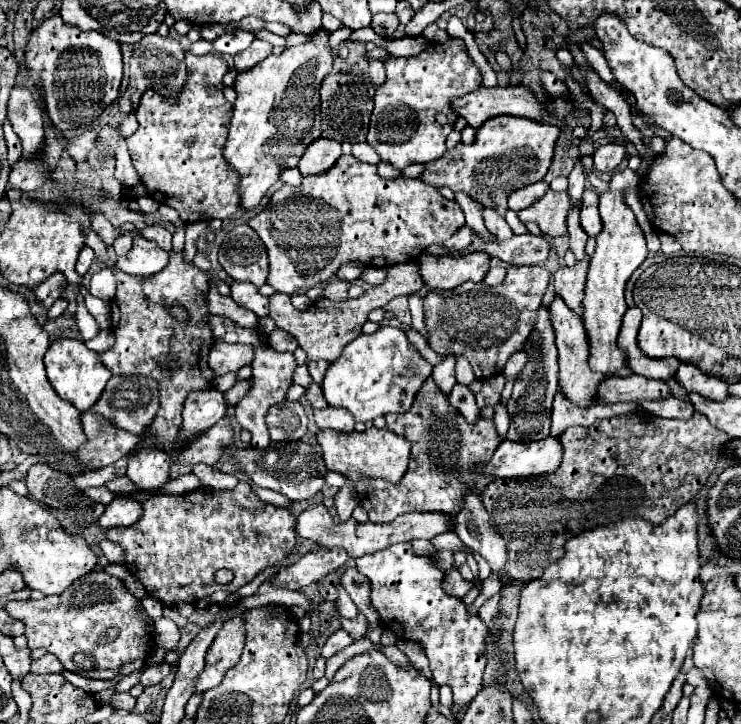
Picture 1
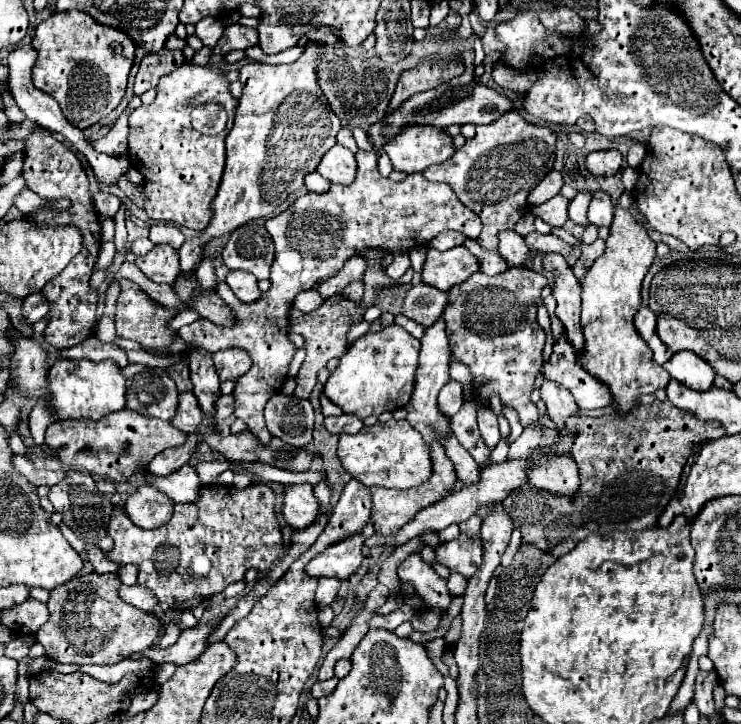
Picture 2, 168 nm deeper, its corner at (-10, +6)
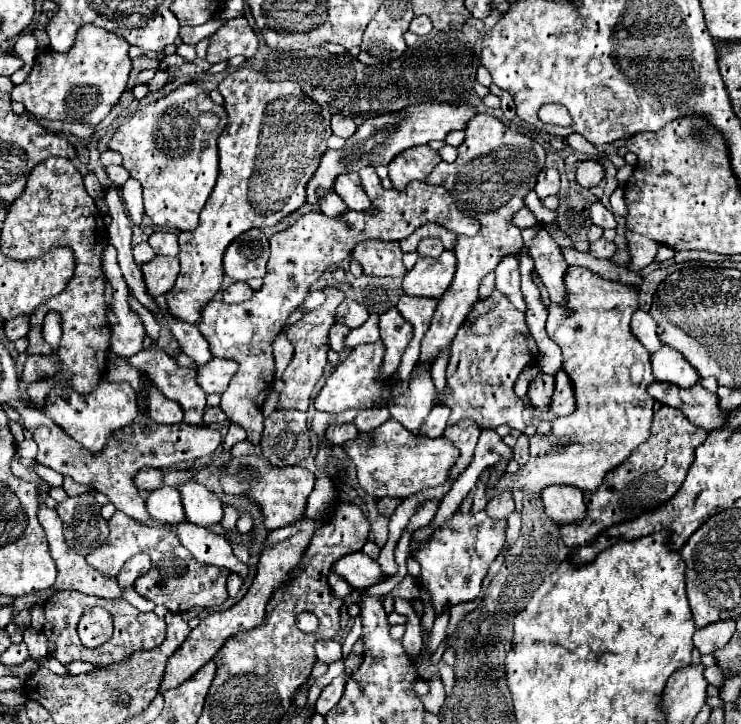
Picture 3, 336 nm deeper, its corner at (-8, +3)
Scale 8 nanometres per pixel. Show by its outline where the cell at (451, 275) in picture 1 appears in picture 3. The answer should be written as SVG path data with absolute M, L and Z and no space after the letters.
M444 251L438 259L420 257L418 263L402 279L402 289L408 295L440 297L450 287L456 273L454 251Z

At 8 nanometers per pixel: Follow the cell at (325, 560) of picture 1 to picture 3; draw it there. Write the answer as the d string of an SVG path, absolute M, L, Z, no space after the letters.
M364 551L344 555L342 559L334 563L332 571L340 575L342 579L346 579L352 589L366 589L370 585L380 583L382 579L380 565L372 557L368 557Z

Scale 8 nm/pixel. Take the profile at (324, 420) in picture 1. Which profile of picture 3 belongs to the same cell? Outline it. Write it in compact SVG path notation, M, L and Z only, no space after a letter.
M344 423L344 425L330 425L326 429L326 439L332 445L344 445L350 439L356 439L358 429L354 427L354 423Z

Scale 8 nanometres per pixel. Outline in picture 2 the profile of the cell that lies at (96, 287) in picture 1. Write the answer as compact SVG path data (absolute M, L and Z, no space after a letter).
M112 282L106 290L106 308L104 308L104 314L108 318L114 318L114 312L116 312L116 298L120 294L120 286L116 282Z

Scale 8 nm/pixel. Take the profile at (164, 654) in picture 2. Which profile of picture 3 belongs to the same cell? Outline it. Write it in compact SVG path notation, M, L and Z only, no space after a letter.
M300 519L294 525L270 531L268 541L266 541L266 549L264 549L264 553L260 557L260 563L258 563L258 573L256 573L248 593L234 607L230 607L226 611L210 613L208 617L204 617L200 621L198 627L194 627L190 631L186 641L168 657L166 673L164 673L164 679L160 683L160 693L164 693L166 689L174 689L180 683L184 683L186 679L190 679L202 665L206 665L216 655L216 651L224 645L224 641L228 637L236 635L238 631L248 631L252 627L258 627L262 623L264 611L266 611L266 603L268 603L272 591L278 587L278 583L284 583L288 579L288 575L296 569L296 565L298 565L306 545L308 545L312 533L316 529L320 529L320 525L322 523L308 523L308 519Z

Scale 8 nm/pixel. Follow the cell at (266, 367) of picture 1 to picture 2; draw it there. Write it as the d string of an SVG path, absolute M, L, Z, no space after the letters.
M358 150L356 152L356 160L358 160L358 176L354 180L354 184L350 186L338 186L334 184L330 188L330 192L326 194L304 194L300 196L288 210L284 210L280 216L270 218L266 222L266 230L270 232L274 246L276 246L276 256L272 262L272 272L270 272L270 290L260 294L260 300L244 304L240 302L232 290L220 282L216 286L216 294L222 296L222 300L228 304L228 308L232 310L232 316L236 320L234 326L218 326L206 318L198 318L196 322L182 326L178 330L178 334L192 346L200 346L208 352L218 352L218 350L226 350L226 348L242 348L250 354L252 358L252 368L240 376L234 382L234 416L240 418L242 422L248 424L248 430L258 438L258 442L262 446L268 446L272 436L262 420L262 408L266 406L266 402L270 400L270 396L278 394L278 390L282 388L284 380L286 380L286 372L288 372L288 364L296 352L294 344L288 340L288 320L290 320L290 308L294 304L296 294L314 288L320 280L334 276L344 262L368 248L380 248L380 250L412 250L418 246L428 244L438 232L442 230L456 230L462 232L466 238L478 238L480 234L480 218L468 210L458 196L454 196L454 190L448 184L438 184L438 182L430 182L426 180L422 174L408 174L402 182L392 182L388 178L384 178L378 172L376 166L376 152L366 152L366 150Z

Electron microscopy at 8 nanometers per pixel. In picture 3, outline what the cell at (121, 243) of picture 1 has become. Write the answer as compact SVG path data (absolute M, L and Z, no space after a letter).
M138 243L138 245L134 245L134 259L136 259L138 265L150 261L154 255L156 255L156 253L152 251L152 247L150 247L148 243Z

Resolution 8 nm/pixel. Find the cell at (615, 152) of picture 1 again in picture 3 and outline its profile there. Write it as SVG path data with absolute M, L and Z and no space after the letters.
M584 159L578 165L576 181L582 187L596 187L604 179L604 175L606 175L606 167L600 161L596 161L596 159Z

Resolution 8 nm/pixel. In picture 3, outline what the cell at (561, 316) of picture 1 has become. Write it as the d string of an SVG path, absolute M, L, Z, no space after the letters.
M536 225L532 229L522 229L522 239L524 239L524 245L530 249L534 267L536 267L544 287L548 289L552 303L566 309L568 291L566 291L564 277L568 271L568 263L564 263L558 243L548 235L544 225Z

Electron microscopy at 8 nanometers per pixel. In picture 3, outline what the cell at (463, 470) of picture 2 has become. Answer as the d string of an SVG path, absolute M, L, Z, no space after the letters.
M428 377L416 379L416 383L410 381L410 391L406 391L400 397L394 397L388 409L396 421L400 421L410 433L418 435L422 423L426 421L434 405L436 405L436 387Z

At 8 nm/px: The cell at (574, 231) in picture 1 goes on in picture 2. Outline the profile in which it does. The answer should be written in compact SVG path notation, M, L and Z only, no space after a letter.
M578 192L576 198L570 200L570 204L568 204L568 216L570 216L574 222L582 224L584 228L590 224L588 218L586 218L586 210L588 210L590 198L592 198L592 192Z

